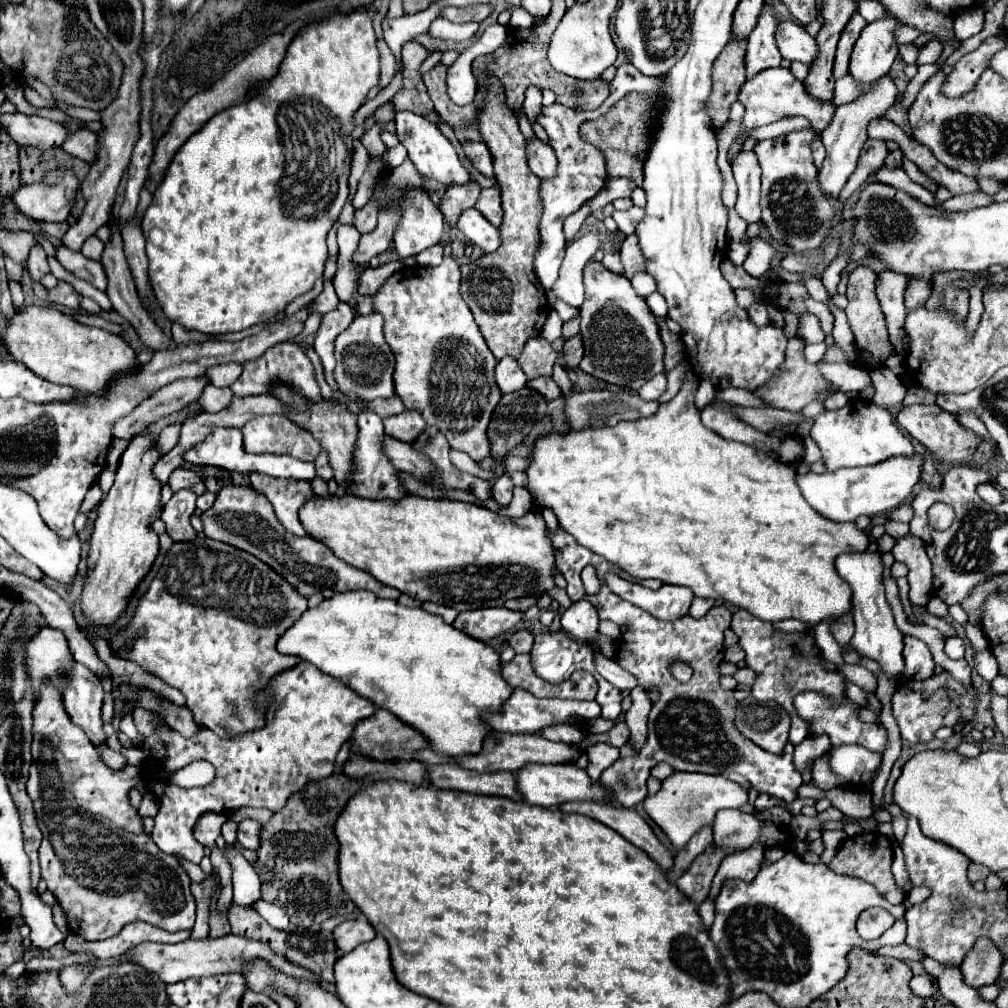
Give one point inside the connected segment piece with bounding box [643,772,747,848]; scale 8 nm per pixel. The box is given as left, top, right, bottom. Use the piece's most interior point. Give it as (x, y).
(686, 802)

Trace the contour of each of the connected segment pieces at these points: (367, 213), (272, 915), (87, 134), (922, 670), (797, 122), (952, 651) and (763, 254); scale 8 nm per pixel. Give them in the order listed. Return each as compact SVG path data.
M367 202L361 210L355 210L353 226L361 234L367 234L367 232L375 230L375 226L377 226L377 208L373 208L373 202Z
M259 900L255 904L255 910L277 930L287 930L289 928L289 916L275 904L269 904L265 900Z
M77 130L67 138L63 150L87 164L93 164L97 160L97 134L91 130Z
M905 636L903 656L905 656L905 676L909 680L927 680L933 676L935 662L925 642L913 636Z
M785 118L785 120L773 122L773 124L765 126L765 128L759 128L757 132L751 132L749 138L757 138L757 140L777 138L777 136L781 136L781 134L789 134L789 132L803 130L803 128L811 128L809 120L805 120L805 118Z
M947 638L945 652L949 658L963 658L965 654L965 642L961 638Z
M759 238L749 240L749 246L751 246L751 252L749 252L743 268L745 268L747 274L751 274L753 278L761 278L761 276L769 270L771 258L775 256L777 250L775 250L771 244L767 244L765 240L759 240Z

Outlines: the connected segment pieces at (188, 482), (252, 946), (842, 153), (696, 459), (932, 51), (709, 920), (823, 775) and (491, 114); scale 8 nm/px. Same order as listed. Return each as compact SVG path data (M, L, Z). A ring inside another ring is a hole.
M187 468L173 470L173 474L169 478L169 486L171 486L173 494L179 492L179 490L183 490L183 488L193 490L197 496L201 496L205 492L205 484L203 484L201 476L197 472L193 472L193 470L187 470Z
M223 936L223 938L205 938L205 940L185 940L181 944L139 944L137 948L129 950L123 954L125 960L123 962L137 962L141 964L143 968L149 968L149 972L157 972L157 976L161 976L161 980L167 980L167 984L173 984L173 982L181 982L181 980L187 980L187 978L193 978L193 976L217 976L217 974L229 974L229 972L237 972L241 974L243 966L247 962L253 962L253 960L265 960L269 964L273 964L275 970L291 976L291 978L299 978L299 980L319 980L313 972L309 972L307 968L301 968L301 966L295 966L291 964L285 956L281 954L275 954L267 944L259 942L259 940L249 940L249 938L243 938L243 936Z
M887 74L881 80L877 80L877 84L873 84L867 92L863 92L859 98L855 98L849 104L843 104L835 110L833 120L821 132L821 140L825 144L827 156L825 156L823 168L819 172L819 184L827 196L837 196L841 192L841 188L845 186L845 182L849 180L849 176L853 174L853 170L857 166L859 152L867 140L867 124L873 118L885 116L887 108L891 108L897 102L897 98L899 98L899 90L897 90L893 78Z
M693 370L687 372L687 378L679 390L679 394L667 402L661 404L659 410L641 420L633 422L621 422L613 428L587 428L581 432L567 432L567 434L549 434L535 442L533 454L531 454L531 468L527 472L529 478L529 492L533 496L533 502L539 508L553 508L557 514L557 520L563 530L567 530L579 544L589 548L591 552L605 556L609 562L623 568L633 578L657 578L663 584L673 586L687 586L693 590L699 598L711 598L711 600L725 600L737 608L747 610L755 618L767 620L767 622L779 622L785 618L795 618L811 628L817 626L823 620L837 620L839 616L851 612L851 588L849 584L839 578L835 560L839 554L845 552L865 552L869 546L869 538L863 530L857 528L855 522L833 522L827 518L821 518L817 510L809 506L809 502L803 498L799 486L797 486L797 470L789 464L783 464L771 456L767 456L763 450L757 450L747 444L737 444L733 440L721 440L719 436L713 436L713 432L705 430L699 418L699 410L693 404L695 390L698 389L699 378Z
M929 40L921 50L919 50L919 56L917 56L917 66L921 66L921 64L933 64L939 56L941 56L941 52L943 52L943 46L941 46L941 42L937 42L937 40Z
M707 898L699 904L699 916L703 918L707 928L713 924L713 918L715 918L715 900L713 898Z
M823 754L821 758L815 760L815 764L813 764L813 782L821 788L837 788L837 776L833 776L827 760L829 760L827 754Z
M489 76L483 86L487 88L487 96L479 110L477 126L491 152L495 180L503 196L505 214L499 228L503 242L495 252L483 254L479 260L461 266L461 298L473 312L489 350L497 360L501 360L507 354L519 358L525 342L541 332L545 316L549 314L549 306L545 290L533 272L533 254L537 252L539 244L537 220L541 218L541 200L537 196L539 178L529 172L525 136L519 130L515 112L505 104L503 84Z

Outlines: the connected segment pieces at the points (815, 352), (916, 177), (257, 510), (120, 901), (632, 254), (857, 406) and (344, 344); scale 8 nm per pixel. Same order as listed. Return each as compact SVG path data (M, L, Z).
M821 342L821 344L809 344L803 354L805 354L807 362L821 362L823 356L825 356L825 350L827 350L825 342Z
M905 158L905 160L903 160L902 167L905 168L907 176L909 176L913 182L917 182L917 184L925 186L925 188L927 188L927 190L931 190L931 192L935 190L935 188L931 186L931 180L929 180L929 178L927 178L927 176L925 176L925 174L923 174L923 172L921 172L921 170L911 162L911 160L907 160L907 158Z
M243 486L221 488L213 508L203 512L201 520L205 526L205 534L209 538L231 544L239 550L257 556L259 560L269 564L279 576L285 576L285 580L289 580L297 588L297 592L301 592L301 596L305 598L317 592L323 594L325 598L331 598L337 592L349 592L349 590L367 590L373 592L375 596L391 598L391 600L397 600L401 596L401 592L397 592L395 588L385 588L383 584L377 584L377 580L373 580L367 572L361 572L359 568L353 568L343 560L337 560L337 556L327 552L327 548L323 548L321 542L309 536L295 536L287 532L281 526L281 522L275 518L269 500L263 494L255 492L253 488L243 488Z
M49 682L41 686L41 698L33 710L31 750L33 768L29 772L27 792L33 800L37 822L43 832L43 844L39 848L41 878L63 906L69 920L69 930L89 942L111 938L133 918L167 932L191 930L195 924L195 898L191 894L189 874L177 856L161 852L151 836L145 834L143 820L137 814L137 808L129 802L129 790L143 780L143 770L131 764L123 770L111 770L103 764L85 732L69 722L63 700Z
M635 234L625 238L619 254L621 254L621 262L623 262L627 278L633 278L637 272L645 272L645 256L639 248L639 240Z
M851 398L839 410L823 410L815 418L811 436L815 438L815 442L823 452L823 462L827 470L871 466L891 456L901 456L901 454L911 456L915 452L911 440L893 422L893 416L885 408L863 398Z
M369 314L369 316L355 316L353 322L345 332L339 334L335 340L335 380L343 392L355 392L363 400L371 402L375 398L389 398L395 394L393 388L393 352L383 336L383 320L381 314Z

